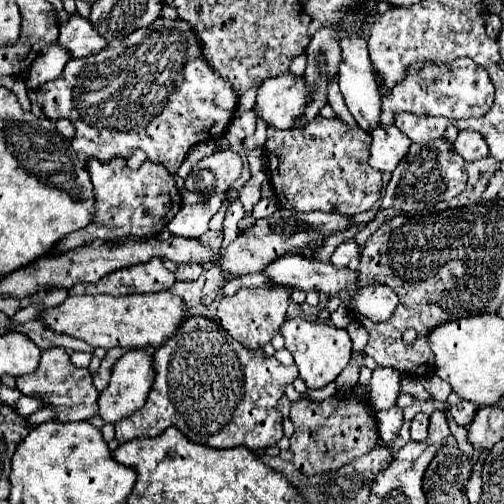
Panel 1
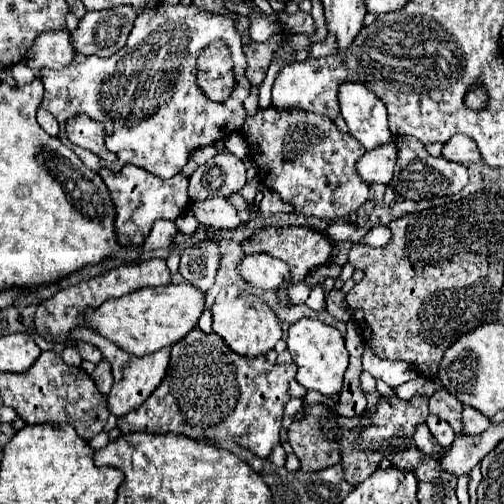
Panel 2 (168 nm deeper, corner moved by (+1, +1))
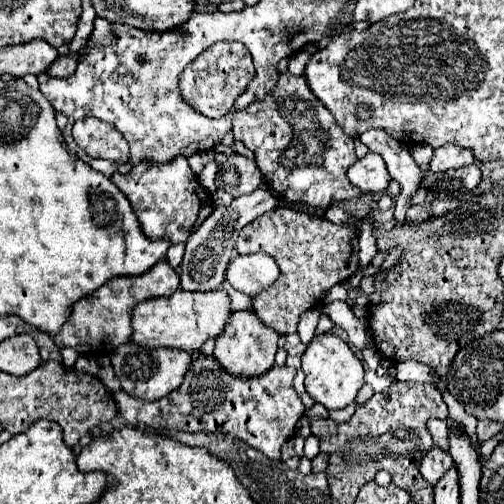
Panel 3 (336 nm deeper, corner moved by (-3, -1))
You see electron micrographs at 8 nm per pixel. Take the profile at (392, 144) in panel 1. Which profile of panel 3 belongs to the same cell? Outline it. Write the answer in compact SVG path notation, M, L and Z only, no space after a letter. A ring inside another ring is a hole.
M368 153L348 169L348 179L362 193L384 193L390 181L384 159L378 153Z

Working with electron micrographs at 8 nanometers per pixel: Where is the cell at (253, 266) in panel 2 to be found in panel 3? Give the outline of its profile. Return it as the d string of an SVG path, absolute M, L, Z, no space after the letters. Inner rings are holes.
M266 253L238 255L234 261L230 261L226 269L226 281L234 289L250 297L270 287L276 281L276 277L278 277L278 265Z

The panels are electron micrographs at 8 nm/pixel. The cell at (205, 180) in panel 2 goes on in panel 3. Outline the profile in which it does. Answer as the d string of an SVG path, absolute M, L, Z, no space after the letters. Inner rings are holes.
M230 155L218 169L216 187L230 193L232 197L252 193L264 185L264 175L254 159L242 155Z

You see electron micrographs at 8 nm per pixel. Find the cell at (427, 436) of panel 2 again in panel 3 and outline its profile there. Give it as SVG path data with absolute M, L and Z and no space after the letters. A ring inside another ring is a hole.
M434 447L424 459L422 459L422 467L420 467L420 473L422 477L434 485L438 483L438 479L452 467L452 457L448 451L442 451L438 447Z

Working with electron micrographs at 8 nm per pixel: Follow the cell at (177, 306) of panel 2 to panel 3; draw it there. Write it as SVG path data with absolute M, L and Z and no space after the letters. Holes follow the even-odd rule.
M216 289L216 291L208 291L208 293L188 293L188 291L174 291L174 295L168 297L156 297L150 301L144 301L140 305L136 305L136 309L132 311L132 341L136 345L146 345L150 349L156 347L174 347L174 349L182 349L182 351L198 351L208 339L216 339L218 335L222 335L222 331L226 329L226 323L230 319L232 313L232 305L230 305L230 297L224 289Z

